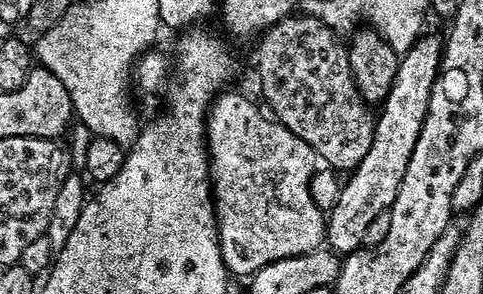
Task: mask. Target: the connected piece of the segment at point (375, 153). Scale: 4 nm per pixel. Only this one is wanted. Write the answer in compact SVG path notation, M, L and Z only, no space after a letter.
M384 101L378 108L375 119L375 136L368 153L359 167L352 170L347 181L342 184L339 202L331 208L326 216L325 243L336 256L344 257L362 247L363 238L376 225L375 218L391 210L401 179L413 156L422 123L425 121L429 101L426 103L388 103Z

